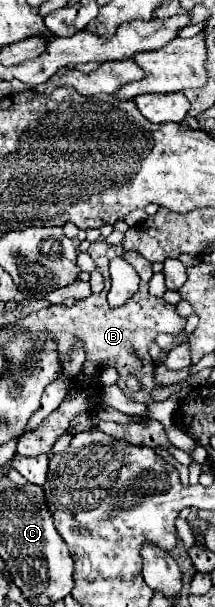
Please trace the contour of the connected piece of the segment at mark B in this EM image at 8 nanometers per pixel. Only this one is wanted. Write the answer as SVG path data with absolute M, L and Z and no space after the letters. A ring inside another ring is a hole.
M98 240L94 242L90 248L88 248L88 254L92 256L94 264L96 264L96 270L104 276L106 280L106 286L100 294L90 294L88 298L76 302L72 308L60 304L60 306L48 306L40 312L34 312L22 320L16 322L16 330L20 330L20 334L30 334L34 342L40 342L40 338L44 338L44 334L52 334L56 338L56 344L58 344L58 354L60 354L60 362L64 364L68 360L68 354L72 352L74 344L76 342L84 342L84 348L86 348L86 362L82 364L80 368L80 374L76 374L72 378L74 382L74 388L76 388L76 394L68 400L64 400L48 418L42 420L42 424L32 430L32 432L26 432L24 436L18 438L18 454L20 456L38 456L42 452L50 452L54 442L58 440L58 436L62 436L68 426L72 424L72 420L80 414L90 414L94 410L94 400L96 396L102 392L102 382L100 382L100 376L106 368L116 368L118 372L118 380L116 384L126 390L126 384L124 384L124 378L128 374L134 374L140 382L142 382L142 392L132 396L134 400L138 402L154 402L152 398L152 390L154 388L162 388L160 384L154 384L154 362L148 354L150 346L156 342L156 336L162 334L162 332L174 332L174 334L180 334L186 326L186 318L182 318L178 312L176 312L176 306L168 304L166 300L162 298L152 298L148 294L148 283L152 278L152 264L146 262L140 254L126 254L122 250L122 246L110 246L106 244L104 240ZM116 256L122 256L126 258L134 270L138 272L140 276L140 288L138 292L122 306L122 308L110 308L108 302L106 302L106 294L108 294L108 288L110 288L110 278L108 278L108 262Z

